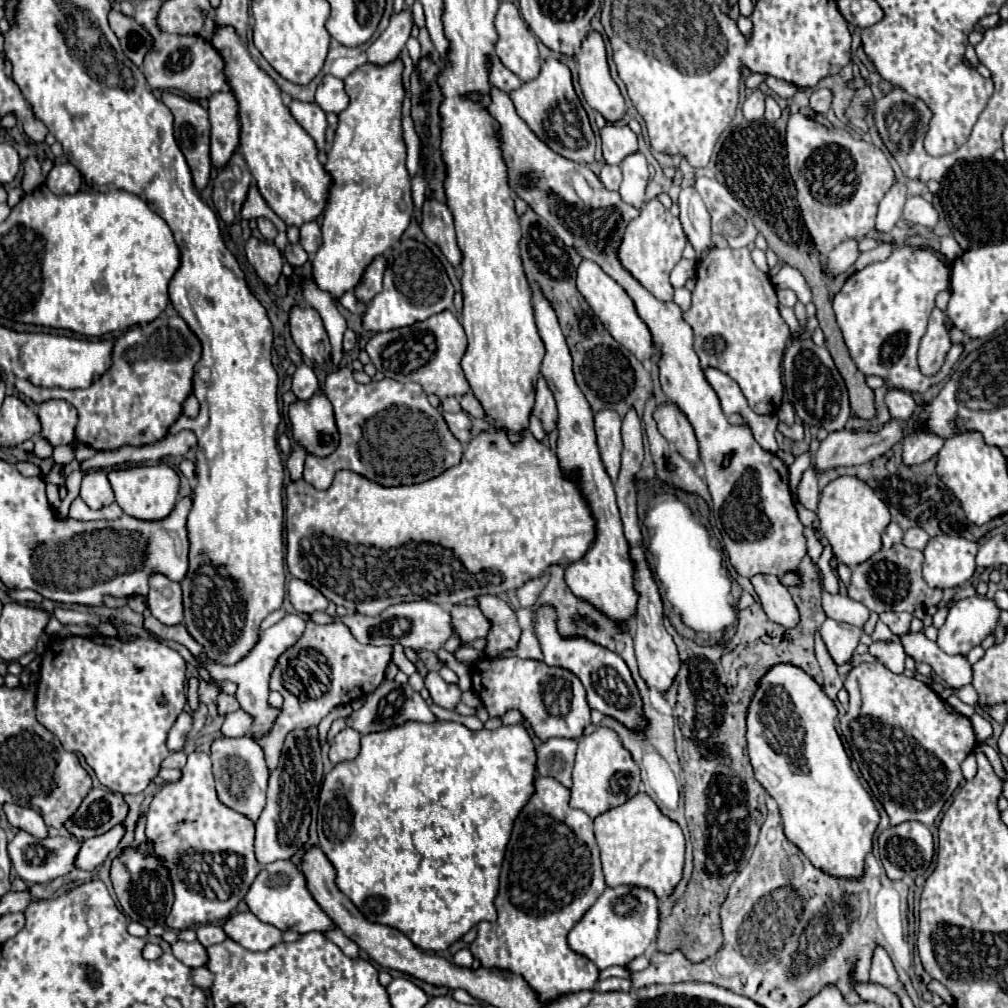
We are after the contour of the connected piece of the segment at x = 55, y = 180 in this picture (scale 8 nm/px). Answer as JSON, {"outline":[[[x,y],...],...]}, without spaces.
{"outline":[[[69,162],[55,164],[51,172],[45,176],[45,186],[53,194],[75,194],[81,188],[81,174]]]}

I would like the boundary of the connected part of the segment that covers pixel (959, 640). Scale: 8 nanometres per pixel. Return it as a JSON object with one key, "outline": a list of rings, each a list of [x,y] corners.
{"outline":[[[971,596],[949,608],[945,624],[939,628],[937,644],[947,654],[967,656],[985,636],[995,634],[999,624],[999,606],[985,596]]]}

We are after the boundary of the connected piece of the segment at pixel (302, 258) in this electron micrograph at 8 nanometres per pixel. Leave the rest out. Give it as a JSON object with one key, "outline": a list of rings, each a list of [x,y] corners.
{"outline":[[[289,244],[285,250],[285,258],[291,266],[301,266],[307,262],[307,252],[301,248],[301,244]]]}

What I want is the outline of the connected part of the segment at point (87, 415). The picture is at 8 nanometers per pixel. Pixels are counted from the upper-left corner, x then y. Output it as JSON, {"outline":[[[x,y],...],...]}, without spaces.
{"outline":[[[161,314],[157,320],[131,328],[123,336],[115,340],[113,348],[113,366],[85,390],[59,390],[59,388],[41,388],[33,386],[27,380],[15,378],[15,388],[31,398],[35,404],[63,398],[71,402],[79,412],[79,424],[75,428],[75,438],[95,450],[115,450],[119,446],[131,444],[131,446],[143,446],[153,444],[165,438],[169,426],[181,416],[181,406],[185,398],[193,392],[193,366],[201,358],[201,342],[193,334],[193,330],[187,326],[187,322],[181,316],[165,316]]]}

